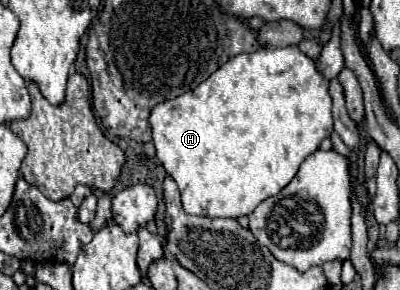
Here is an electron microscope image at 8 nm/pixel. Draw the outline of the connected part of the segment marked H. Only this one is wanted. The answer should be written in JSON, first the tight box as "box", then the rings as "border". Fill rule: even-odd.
{"box":[149,46,333,218],"border":[[[287,46],[287,48],[259,48],[251,54],[237,54],[235,58],[227,60],[217,72],[213,72],[205,82],[201,82],[193,92],[183,94],[173,100],[165,100],[157,104],[151,110],[149,124],[153,128],[153,142],[157,148],[157,158],[167,170],[167,174],[177,182],[179,192],[181,192],[181,202],[185,212],[189,214],[199,214],[199,216],[211,216],[211,218],[239,218],[239,216],[249,216],[263,200],[269,196],[275,196],[281,192],[297,174],[301,162],[311,156],[321,140],[329,138],[333,132],[333,118],[331,118],[331,96],[327,92],[327,80],[317,72],[315,62],[305,56],[297,46]]]}

